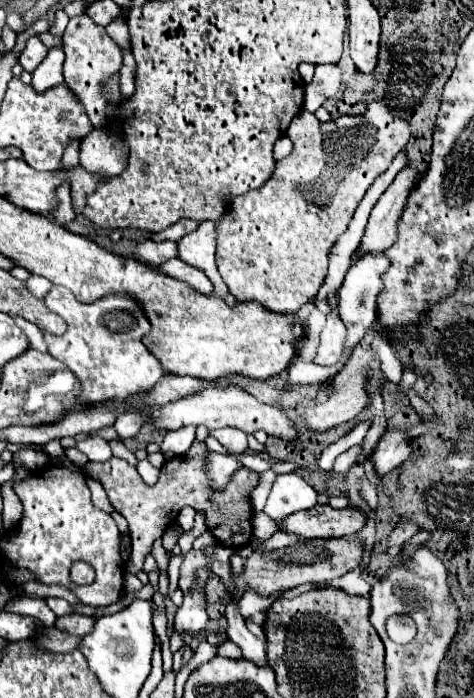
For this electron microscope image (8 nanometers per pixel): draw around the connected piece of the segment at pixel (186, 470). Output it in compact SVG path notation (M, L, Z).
M194 443L192 449L186 455L174 457L170 461L164 463L162 471L160 471L160 479L154 487L148 487L142 477L138 475L136 467L132 467L130 463L126 463L124 459L112 457L104 463L86 463L84 471L102 483L102 487L108 493L110 503L114 505L114 509L118 513L122 513L128 521L130 527L130 539L132 539L132 551L130 551L130 561L126 563L126 571L132 575L138 575L138 571L142 571L144 559L146 555L150 555L152 551L152 543L156 539L162 537L162 533L172 527L176 523L176 517L180 513L182 507L190 505L196 511L204 511L206 513L206 523L208 529L214 533L214 537L218 539L218 543L228 545L228 547L242 547L250 541L252 535L252 505L250 505L250 491L248 491L248 483L252 487L256 487L258 483L258 475L250 469L240 469L232 475L232 481L220 489L220 491L212 491L208 487L208 479L204 473L204 457L206 457L208 449L204 443Z

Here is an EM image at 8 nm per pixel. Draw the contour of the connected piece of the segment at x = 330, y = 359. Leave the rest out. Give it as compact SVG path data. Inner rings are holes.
M334 293L328 295L328 303L332 307L332 313L326 317L326 325L320 333L320 347L318 353L314 357L314 363L318 365L334 365L342 359L344 353L344 339L346 339L346 331L344 331L344 323L340 323L338 319L338 311L336 311L336 297Z

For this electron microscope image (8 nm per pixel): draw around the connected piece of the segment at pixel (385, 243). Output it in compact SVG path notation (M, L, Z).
M404 167L374 205L366 225L366 233L360 241L360 251L382 253L392 245L392 241L396 239L396 223L414 187L416 173L410 167Z

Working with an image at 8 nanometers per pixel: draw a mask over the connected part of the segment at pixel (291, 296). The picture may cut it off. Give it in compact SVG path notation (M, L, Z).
M374 101L374 103L368 105L366 115L358 115L358 117L342 115L342 117L338 117L338 119L334 119L334 121L326 121L326 123L320 123L314 113L308 113L306 109L302 109L302 111L296 115L296 119L292 119L286 135L288 135L290 141L294 143L292 153L290 153L286 159L282 159L282 161L276 163L274 175L272 175L260 189L248 191L248 193L244 193L244 195L236 197L236 199L232 201L232 205L228 207L228 211L216 221L216 265L218 265L218 271L220 271L222 279L224 279L224 283L226 283L228 289L230 289L230 293L232 293L238 301L256 301L256 303L260 303L262 307L266 307L266 309L272 311L272 313L286 313L286 315L290 315L290 313L296 313L304 303L308 303L308 301L312 301L312 299L316 297L316 293L318 293L318 289L322 287L322 283L324 283L324 279L326 279L326 273L328 273L328 257L330 257L332 245L334 245L336 239L348 229L348 223L350 223L350 219L352 219L358 203L362 201L364 193L368 191L368 187L376 181L378 175L382 175L382 173L388 169L388 165L390 165L392 159L396 157L396 153L400 153L400 151L404 149L404 145L406 145L406 141L408 141L408 137L410 137L410 129L408 129L408 125L406 125L402 119L394 117L384 103Z

